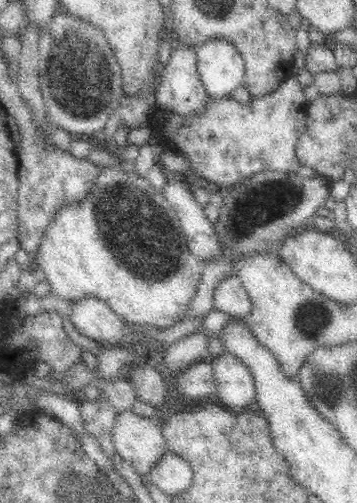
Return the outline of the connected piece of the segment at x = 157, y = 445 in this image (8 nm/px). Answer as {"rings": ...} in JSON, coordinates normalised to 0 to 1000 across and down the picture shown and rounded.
{"rings":[[[361,813],[325,827],[311,857],[325,911],[361,918],[389,942],[412,944],[417,930],[429,930],[429,922],[457,907],[465,881],[454,867],[454,835],[440,827],[401,829],[378,821],[373,813]]]}

